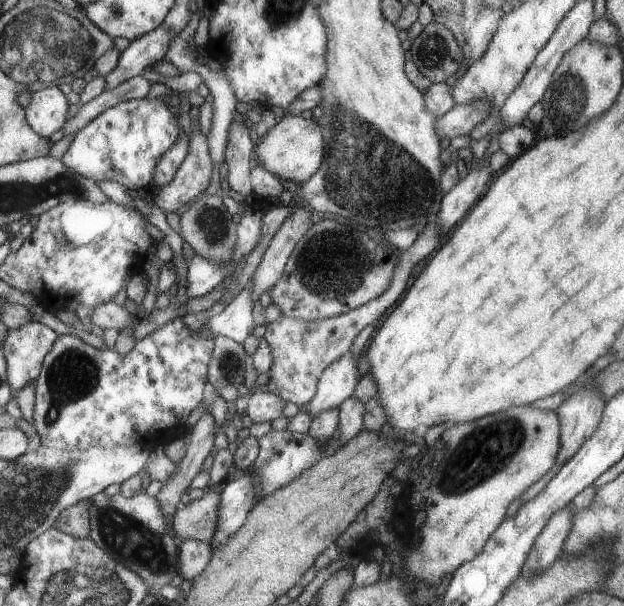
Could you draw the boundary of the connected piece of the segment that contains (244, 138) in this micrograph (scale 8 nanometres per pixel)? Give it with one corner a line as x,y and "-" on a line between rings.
232,120
229,127
227,151
225,151
224,173
231,190
248,196
252,193
249,174
251,173
251,152
254,143
249,136
247,124

